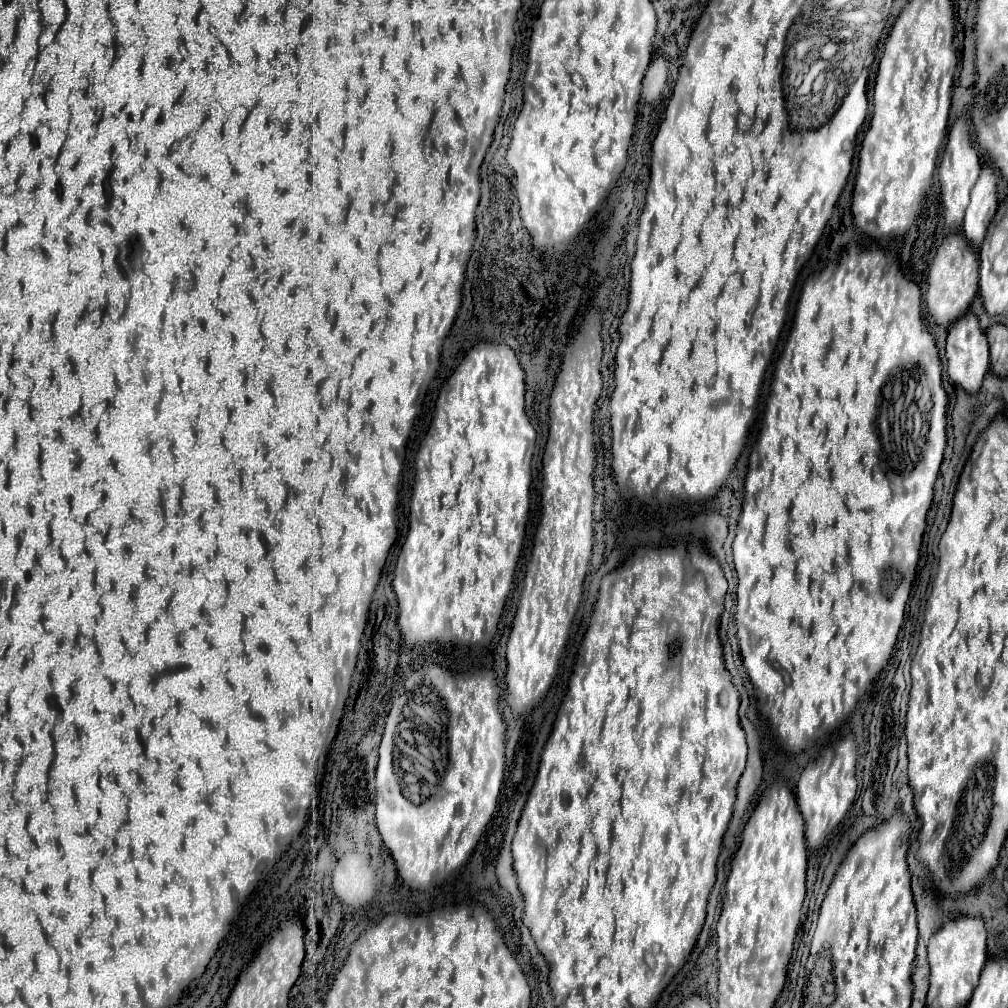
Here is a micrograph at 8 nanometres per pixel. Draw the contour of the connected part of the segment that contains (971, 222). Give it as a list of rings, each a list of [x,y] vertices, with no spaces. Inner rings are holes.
[[[984,167],[978,177],[978,183],[972,189],[972,199],[964,217],[964,235],[974,249],[982,245],[996,209],[998,209],[996,175],[990,167]]]

